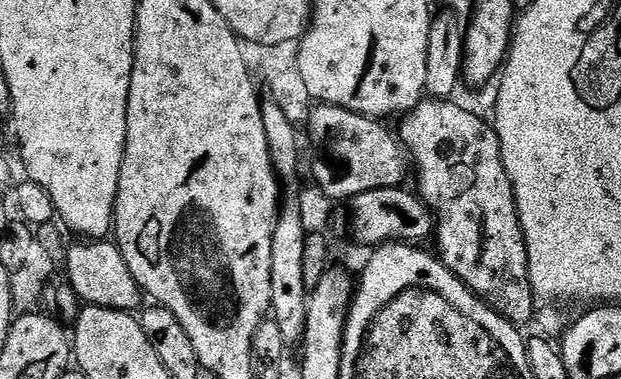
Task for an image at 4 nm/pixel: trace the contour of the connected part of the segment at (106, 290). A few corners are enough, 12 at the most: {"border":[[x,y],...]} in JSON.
{"border":[[118,244],[65,250],[79,302],[134,313],[144,294]]}

